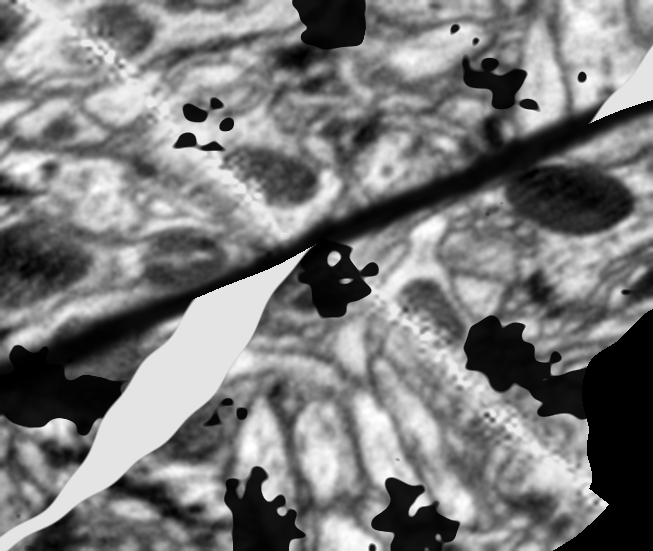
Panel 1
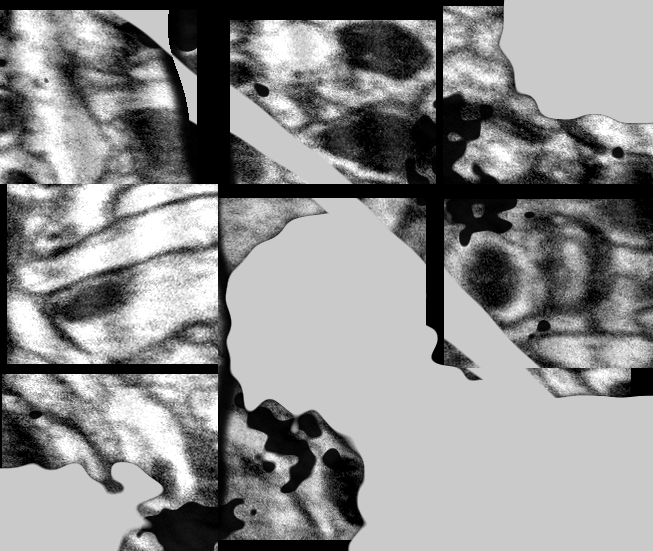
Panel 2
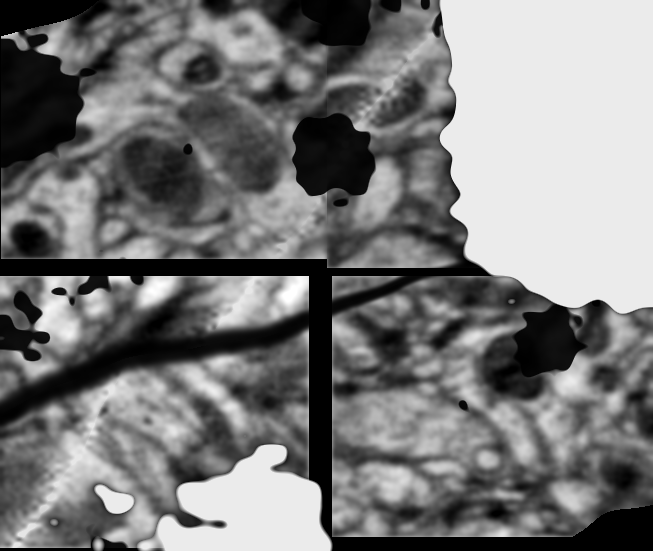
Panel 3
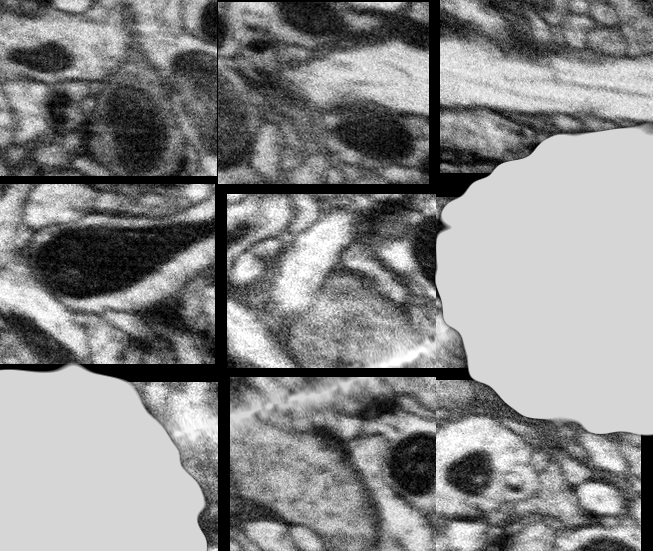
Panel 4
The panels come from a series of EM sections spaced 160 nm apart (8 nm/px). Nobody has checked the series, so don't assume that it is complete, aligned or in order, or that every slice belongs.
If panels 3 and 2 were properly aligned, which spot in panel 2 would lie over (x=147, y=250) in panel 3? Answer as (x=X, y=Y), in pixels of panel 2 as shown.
(x=155, y=197)

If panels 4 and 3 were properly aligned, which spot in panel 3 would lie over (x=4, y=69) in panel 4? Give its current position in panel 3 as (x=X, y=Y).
(x=15, y=171)

